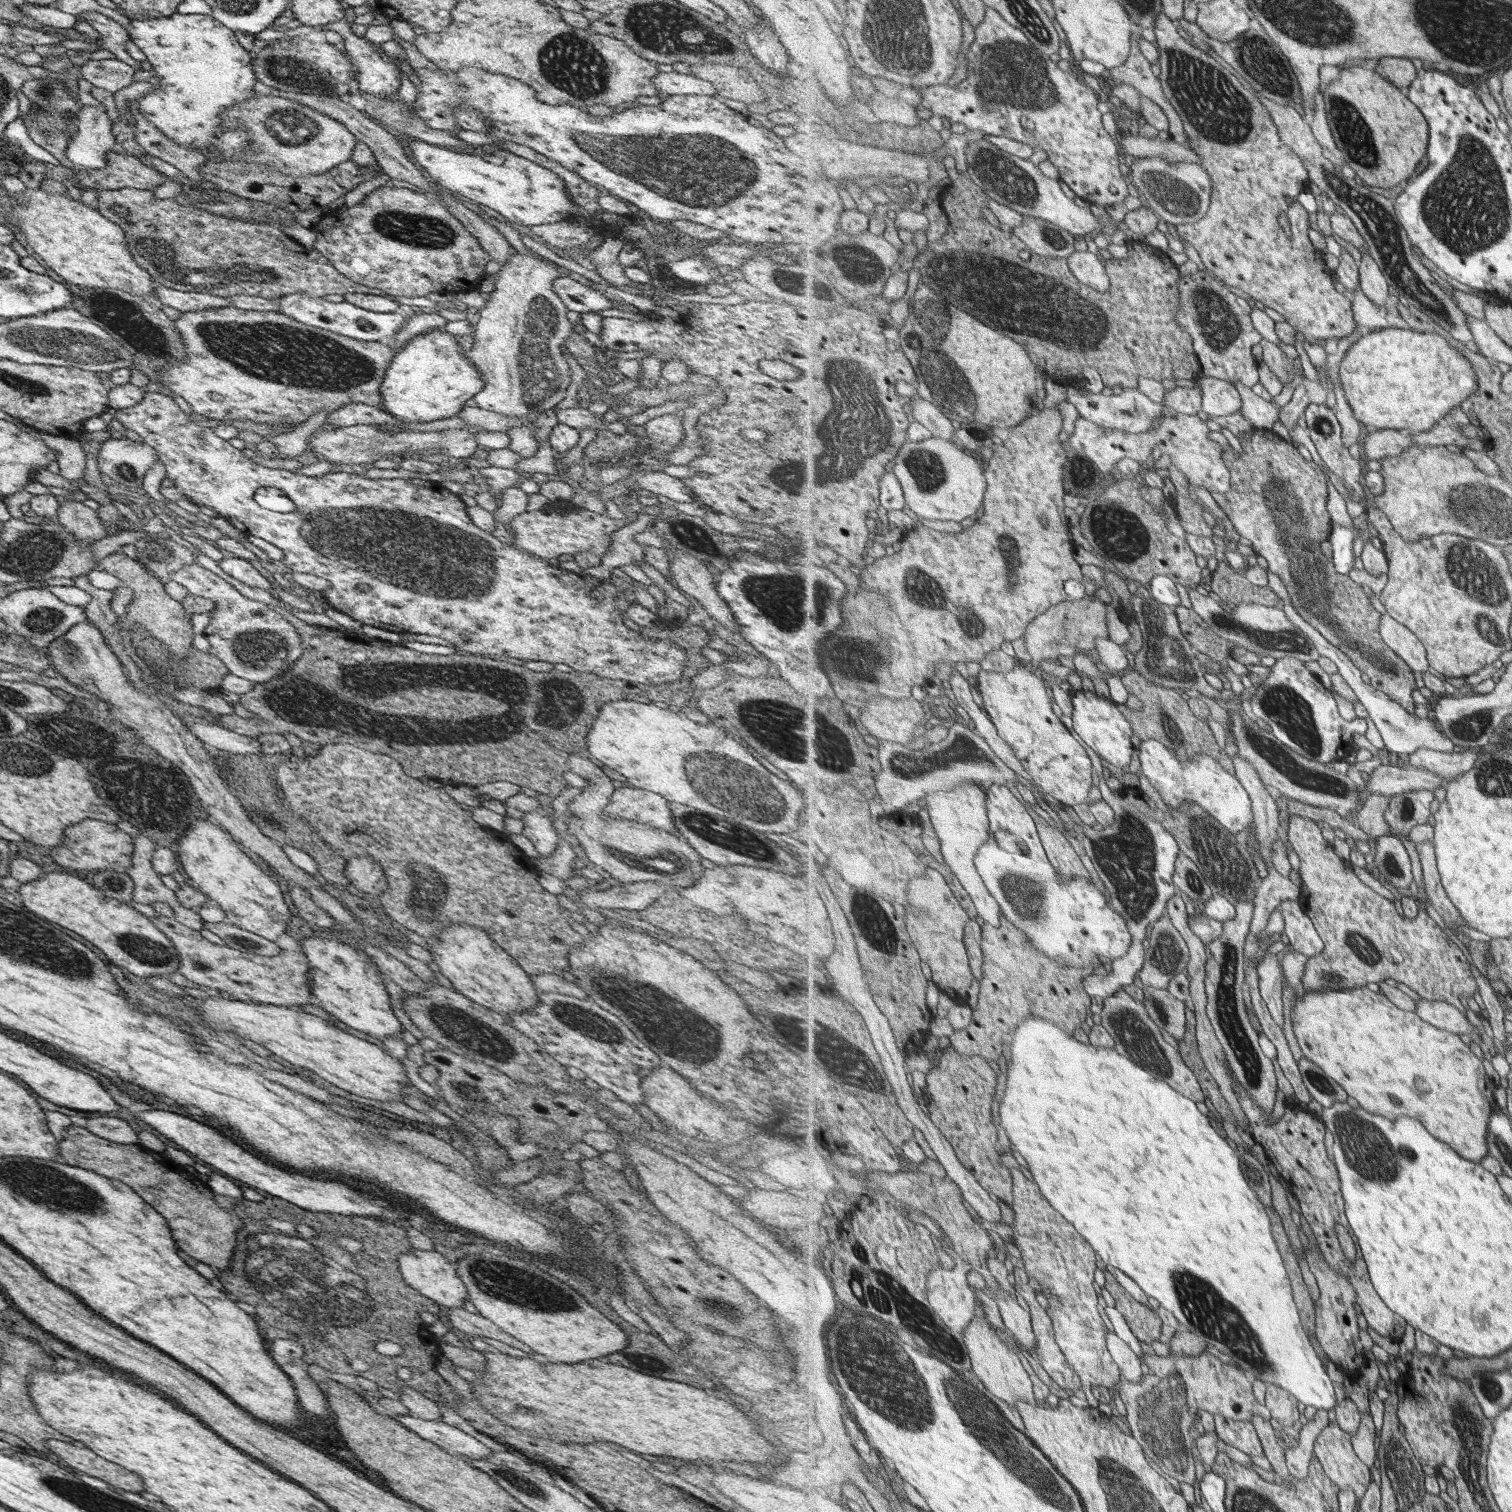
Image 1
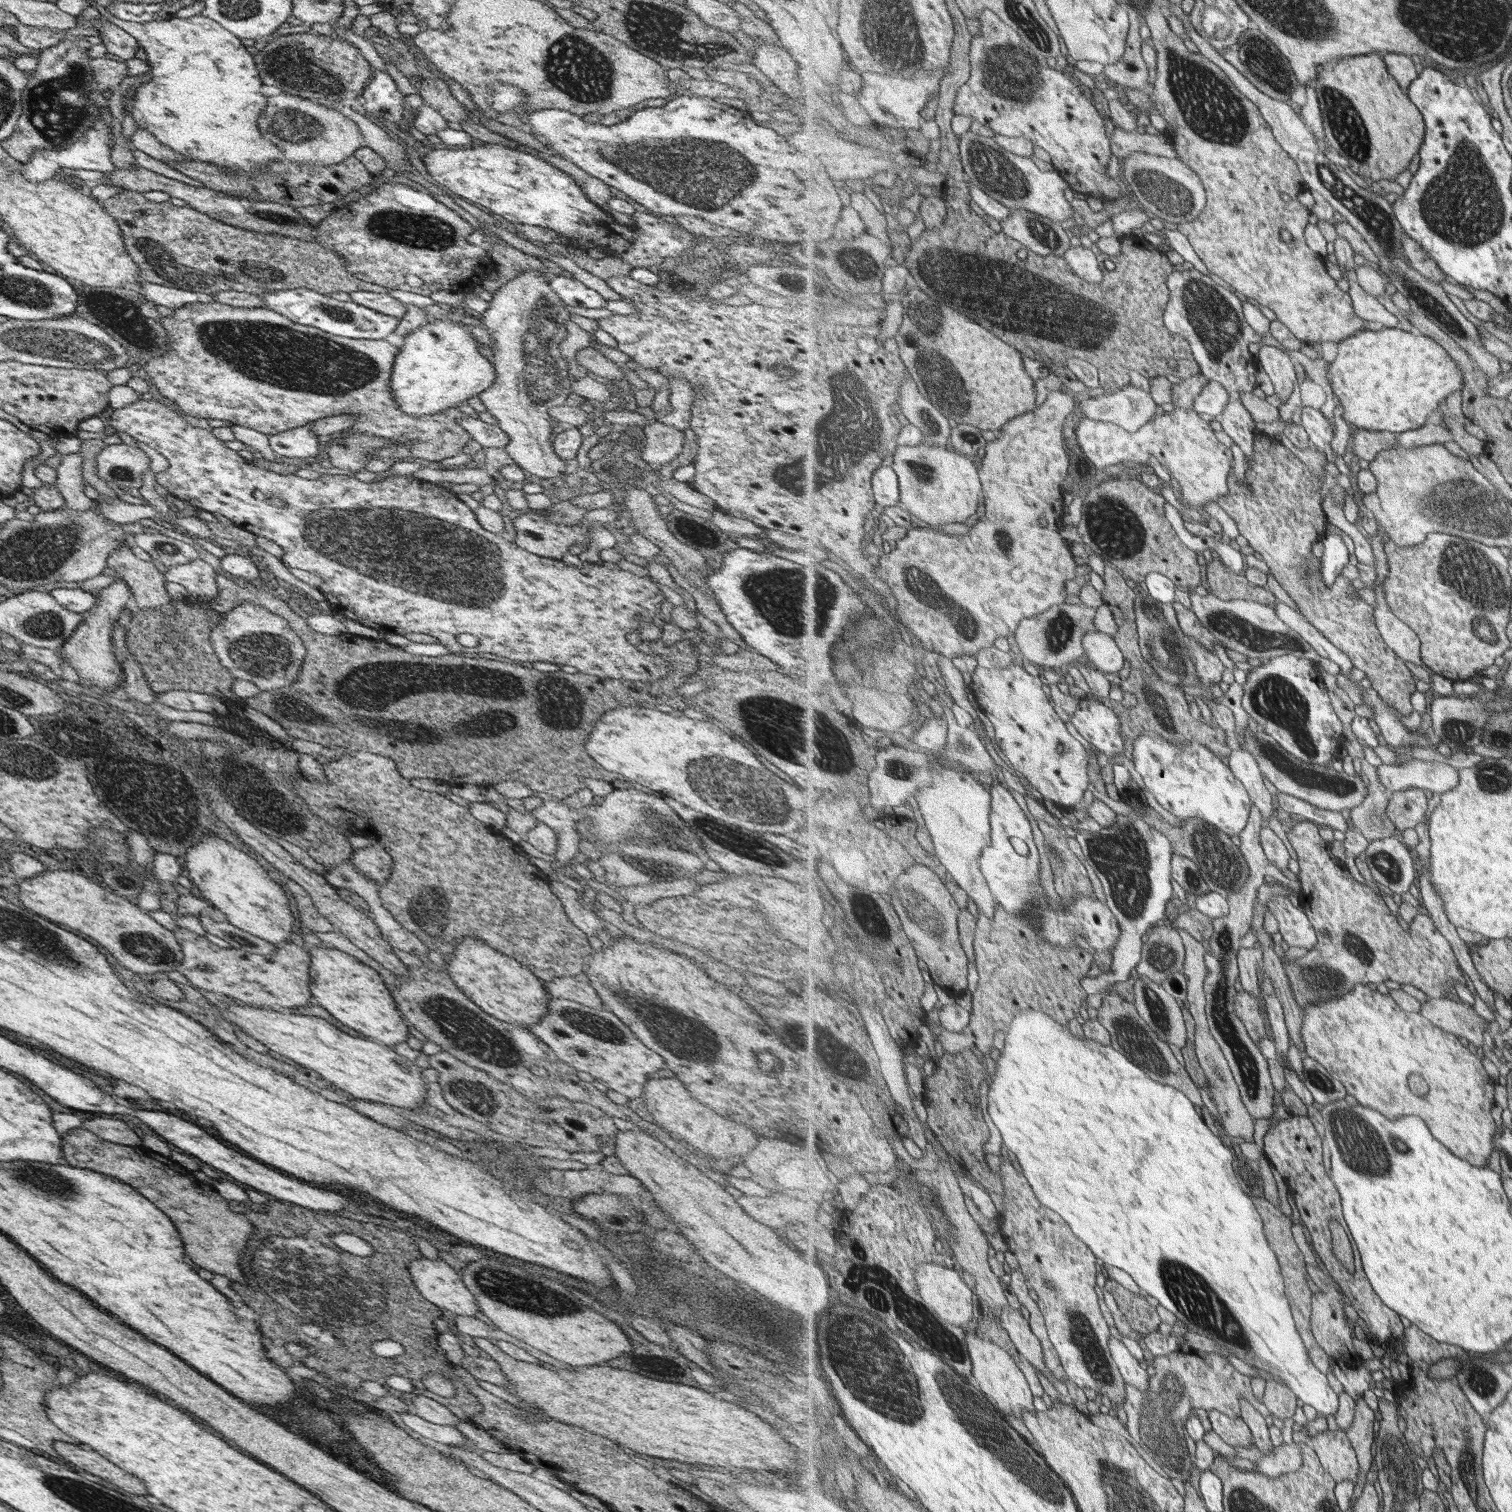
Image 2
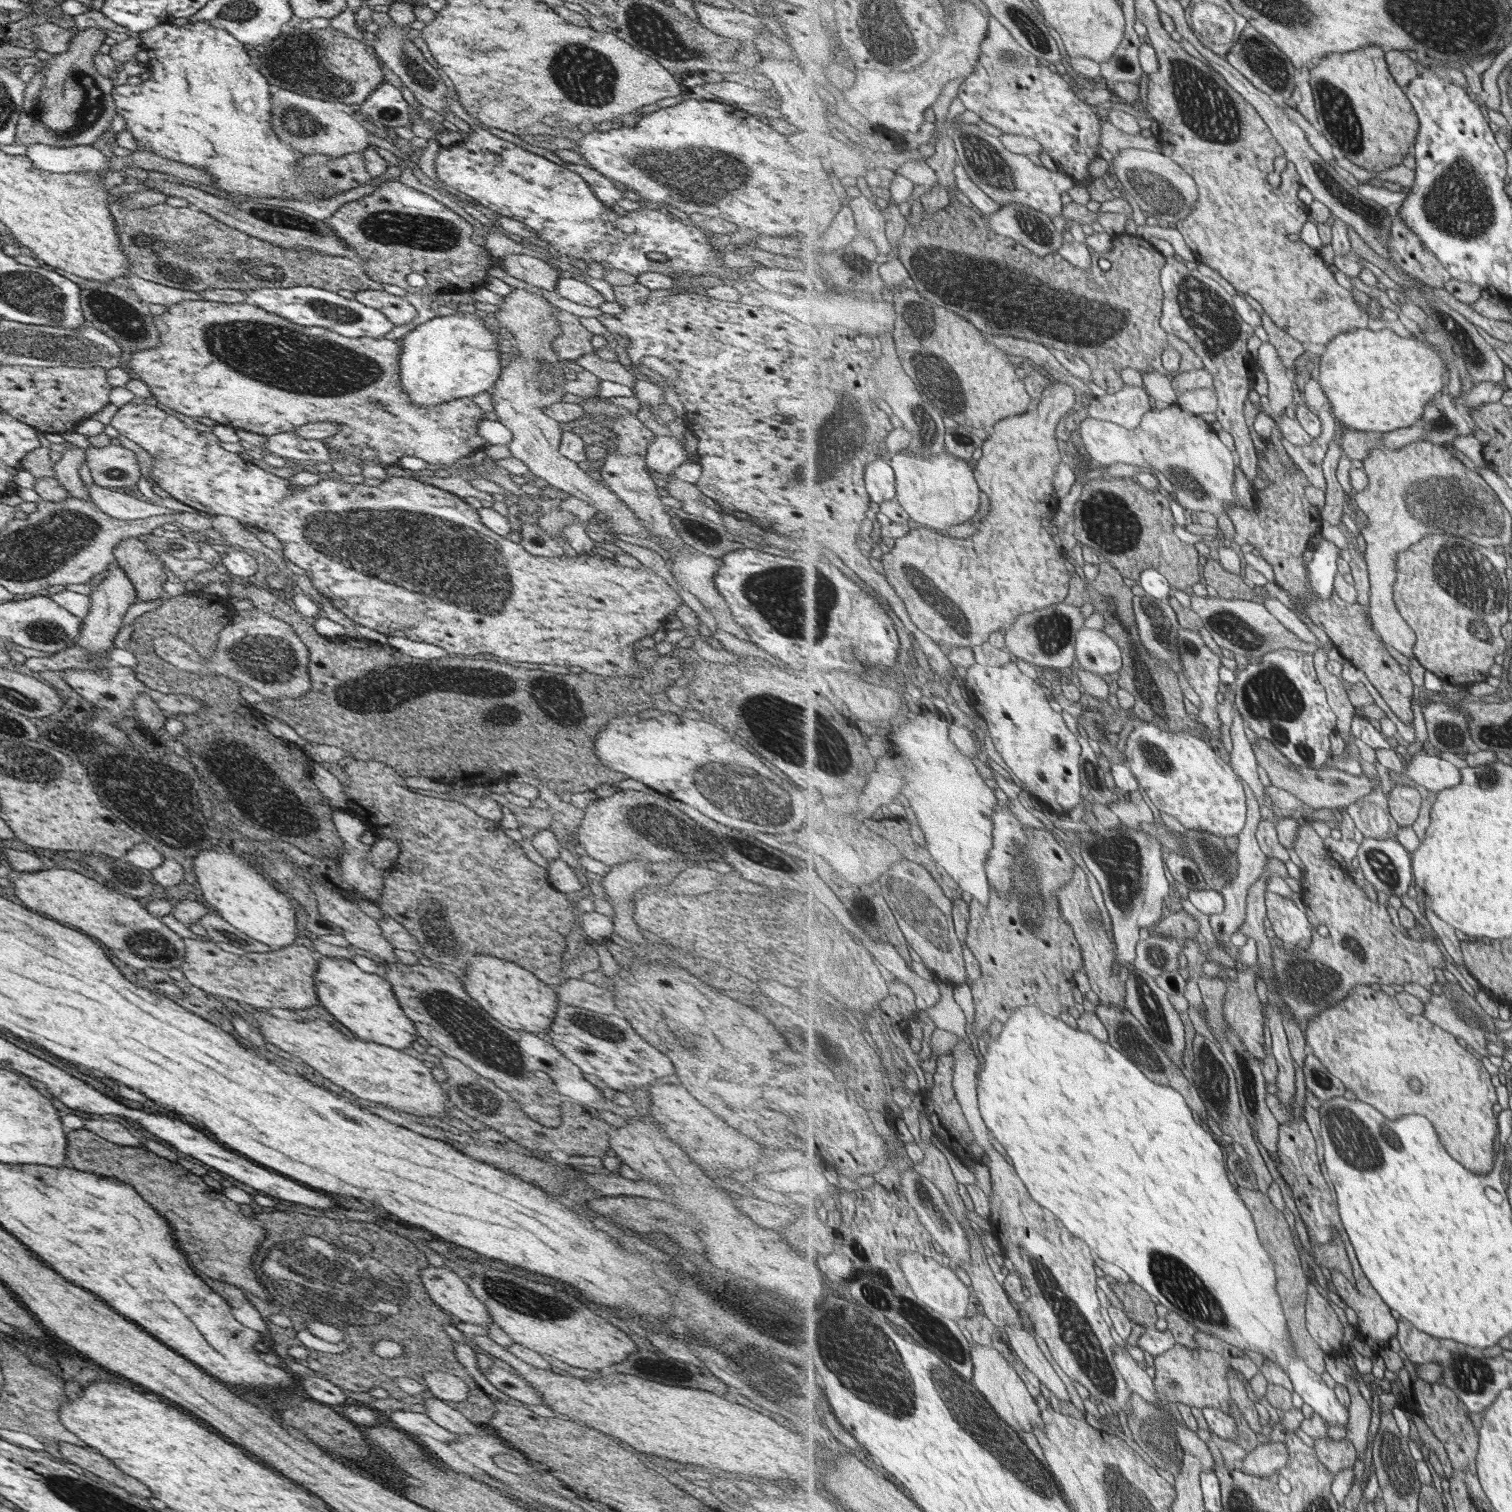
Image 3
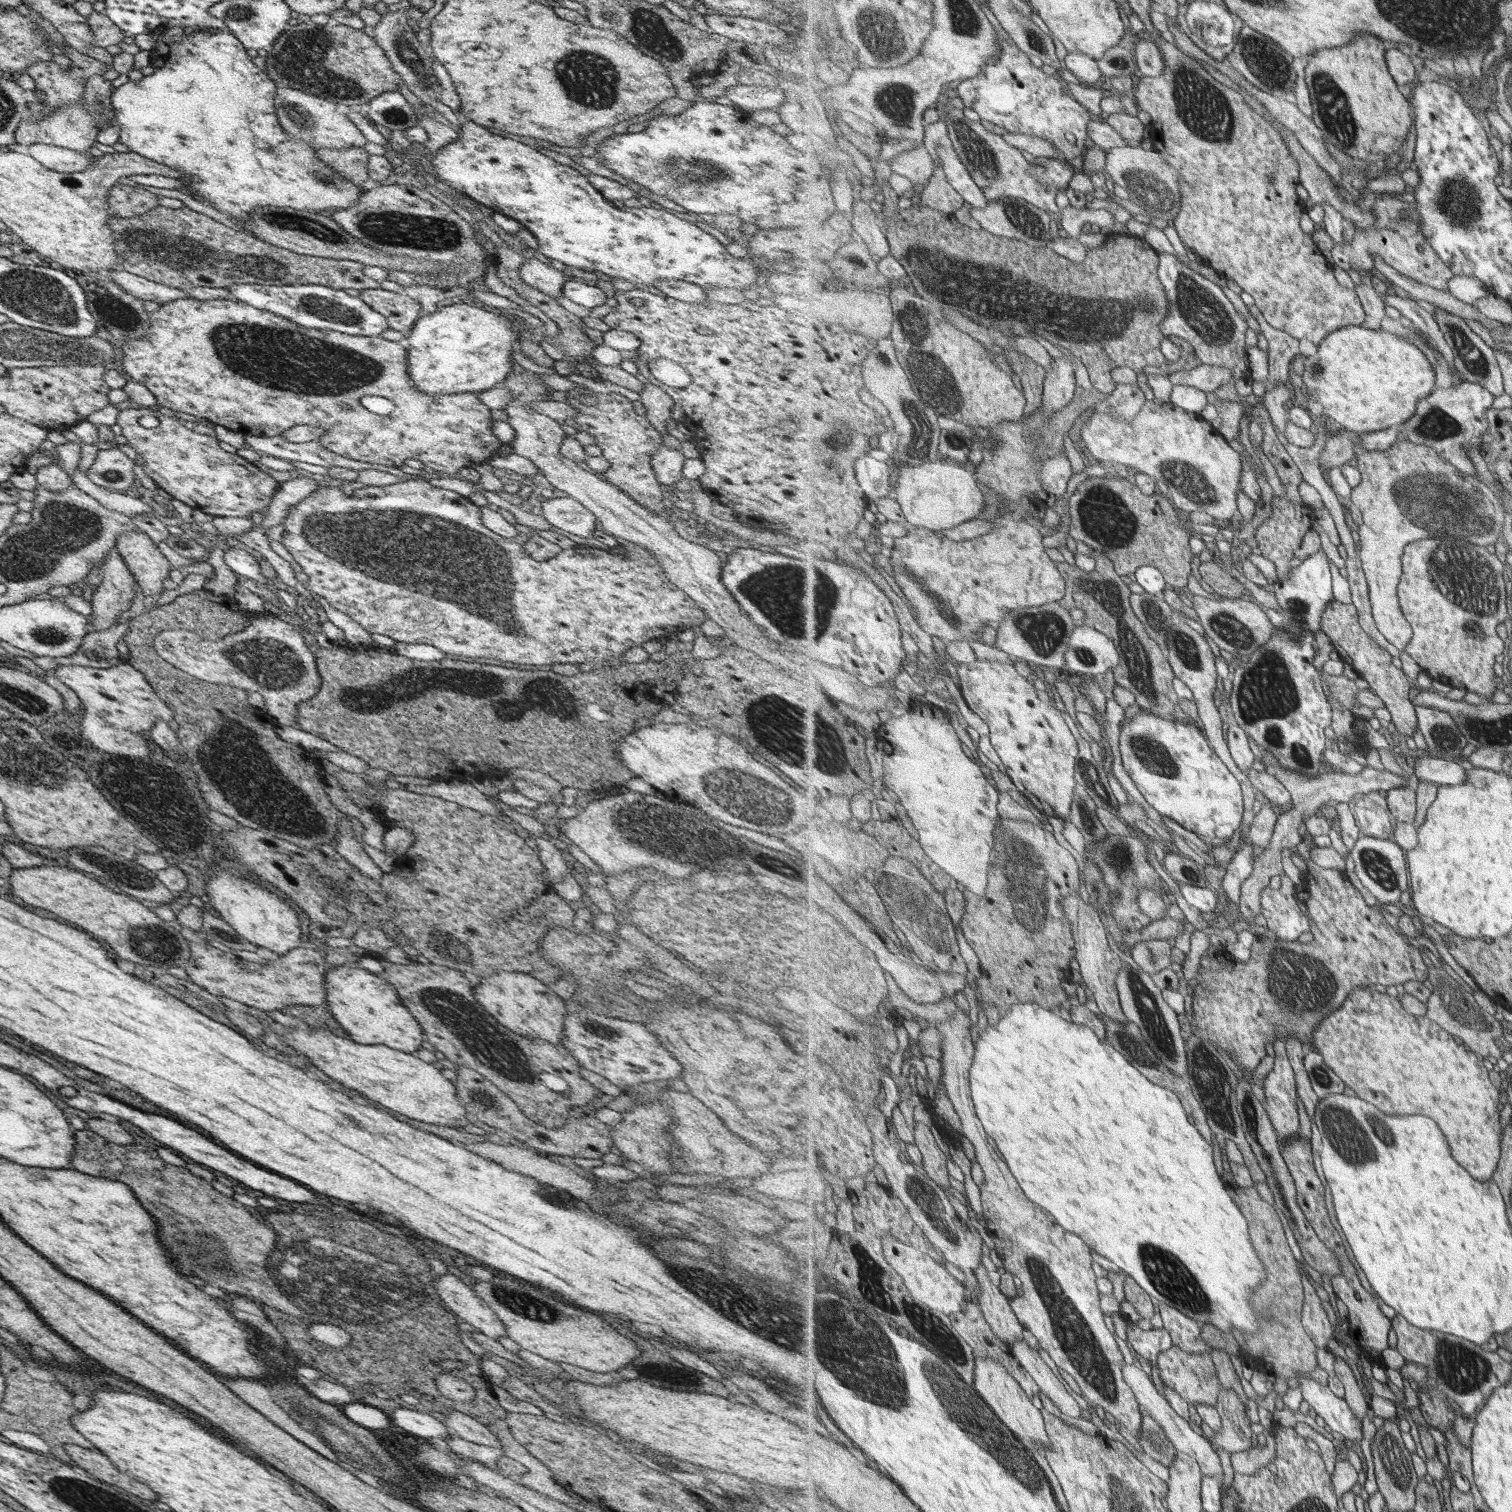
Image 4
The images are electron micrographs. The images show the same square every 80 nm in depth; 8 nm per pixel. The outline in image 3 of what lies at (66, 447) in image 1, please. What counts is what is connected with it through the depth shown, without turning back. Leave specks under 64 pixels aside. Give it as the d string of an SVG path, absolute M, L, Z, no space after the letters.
M76 447L74 451L62 451L61 453L61 458L52 466L54 468L54 478L65 488L67 497L75 497L83 499L83 501L89 500L85 487L77 473L80 465L85 462L84 450Z

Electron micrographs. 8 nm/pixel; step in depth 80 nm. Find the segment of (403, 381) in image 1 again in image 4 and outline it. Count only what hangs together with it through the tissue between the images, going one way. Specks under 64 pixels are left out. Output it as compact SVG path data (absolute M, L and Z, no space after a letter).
M460 301L444 303L437 311L419 317L405 335L409 343L407 352L407 375L417 391L427 395L449 395L455 393L481 393L500 386L511 372L511 351L517 348L511 342L517 338L515 325L504 312L494 313L485 305L469 305Z

